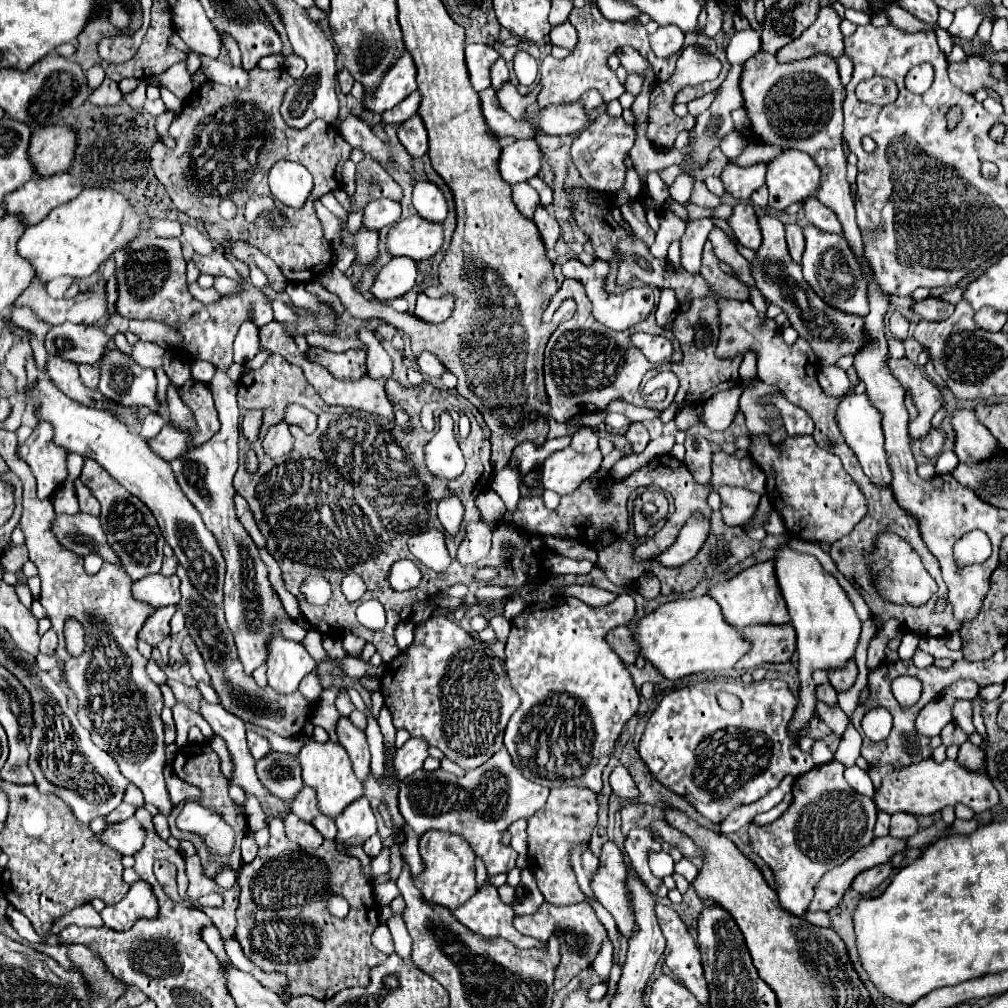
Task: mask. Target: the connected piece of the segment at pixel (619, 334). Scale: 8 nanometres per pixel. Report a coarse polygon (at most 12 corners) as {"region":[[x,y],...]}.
{"region":[[584,285],[558,295],[578,309],[546,345],[548,417],[646,405],[652,363],[592,317]]}

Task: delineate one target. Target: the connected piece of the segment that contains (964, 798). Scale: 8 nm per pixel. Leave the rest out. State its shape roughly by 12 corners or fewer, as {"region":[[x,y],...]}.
{"region":[[924,759],[892,773],[874,795],[880,811],[976,813],[998,805],[984,769]]}

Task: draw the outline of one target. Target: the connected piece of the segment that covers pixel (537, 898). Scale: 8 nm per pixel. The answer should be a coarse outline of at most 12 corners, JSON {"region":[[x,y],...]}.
{"region":[[522,869],[515,915],[531,914],[544,903],[536,879]]}

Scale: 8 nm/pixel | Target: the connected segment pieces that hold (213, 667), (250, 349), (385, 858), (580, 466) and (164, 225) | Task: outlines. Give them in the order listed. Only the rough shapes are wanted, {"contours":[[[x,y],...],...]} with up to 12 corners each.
{"contours":[[[186,569],[180,609],[222,705],[292,737],[312,707],[242,673],[222,607],[194,593]],[[244,323],[234,341],[234,363],[260,351],[260,329]],[[387,849],[371,861],[375,876],[389,872],[389,855]],[[572,447],[542,463],[544,489],[572,493],[600,469],[602,453]],[[152,221],[158,237],[182,237],[178,221]]]}

